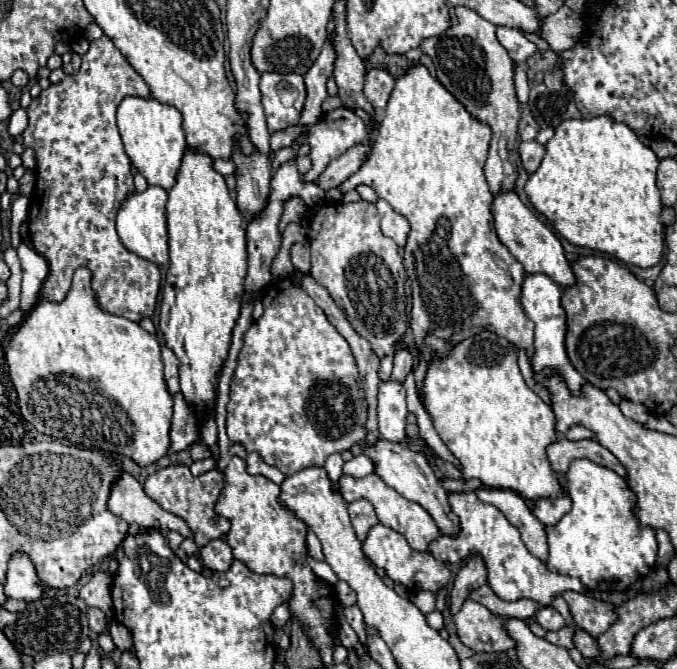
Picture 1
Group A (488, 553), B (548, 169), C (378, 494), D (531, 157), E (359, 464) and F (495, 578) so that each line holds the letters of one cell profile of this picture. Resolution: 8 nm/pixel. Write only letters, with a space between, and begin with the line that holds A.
A F
B
C
D
E

